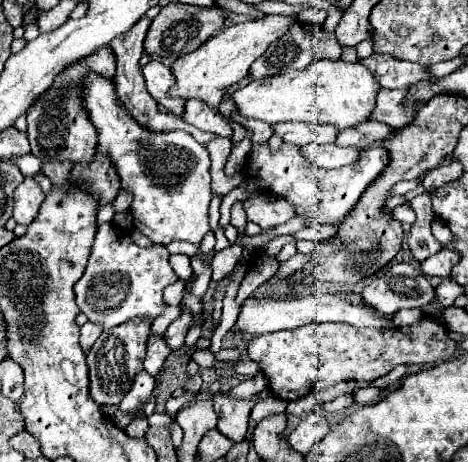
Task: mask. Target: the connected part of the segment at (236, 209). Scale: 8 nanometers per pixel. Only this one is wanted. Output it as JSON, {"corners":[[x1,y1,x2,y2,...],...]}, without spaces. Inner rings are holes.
{"corners":[[234,202,232,206,232,224,238,228,240,234,244,234,244,226,246,226,246,212,242,202]]}

